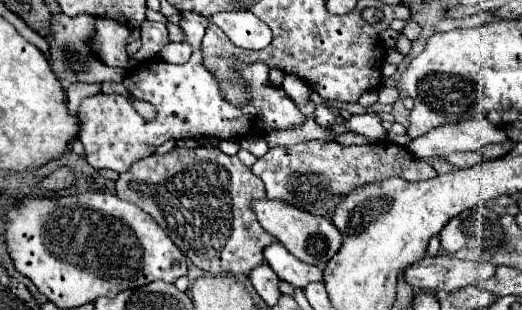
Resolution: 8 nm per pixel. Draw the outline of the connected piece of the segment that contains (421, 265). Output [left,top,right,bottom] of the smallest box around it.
[405,256,497,292]

